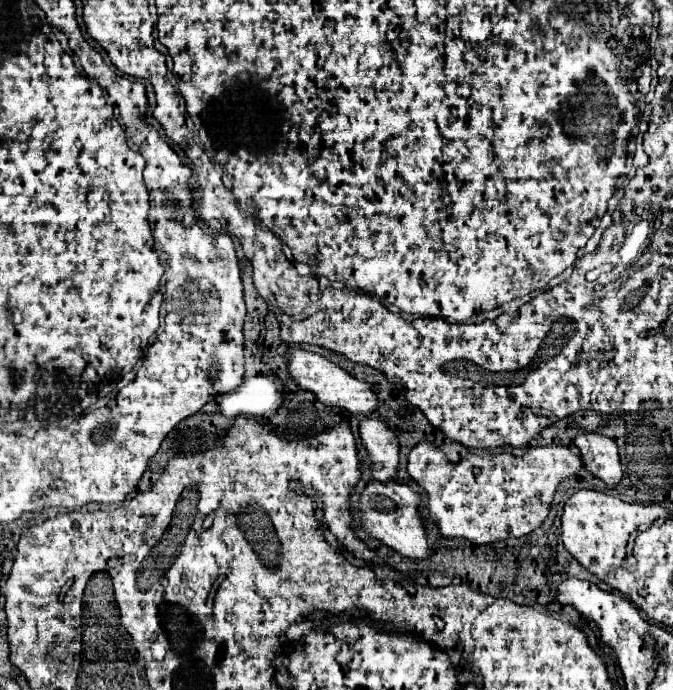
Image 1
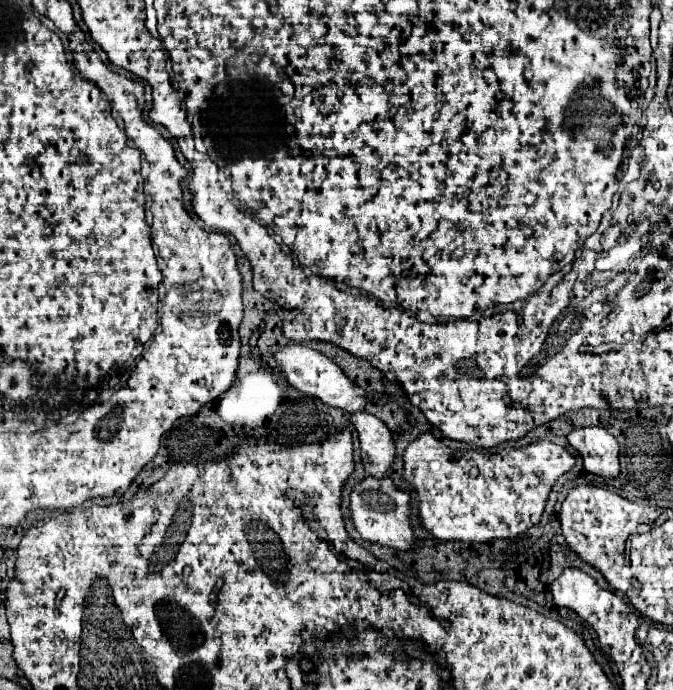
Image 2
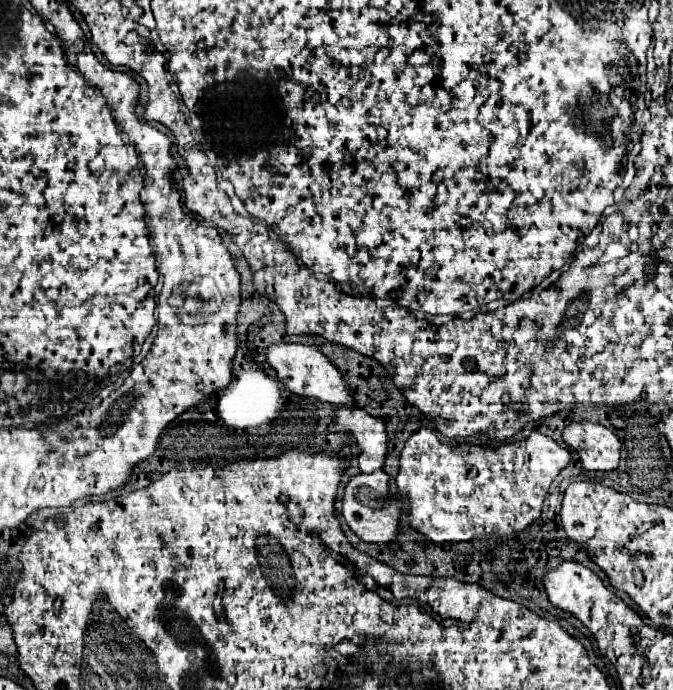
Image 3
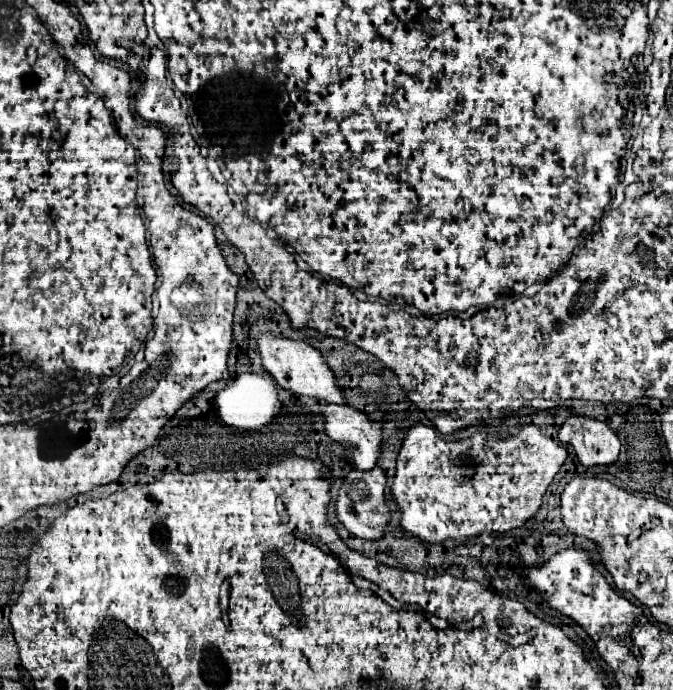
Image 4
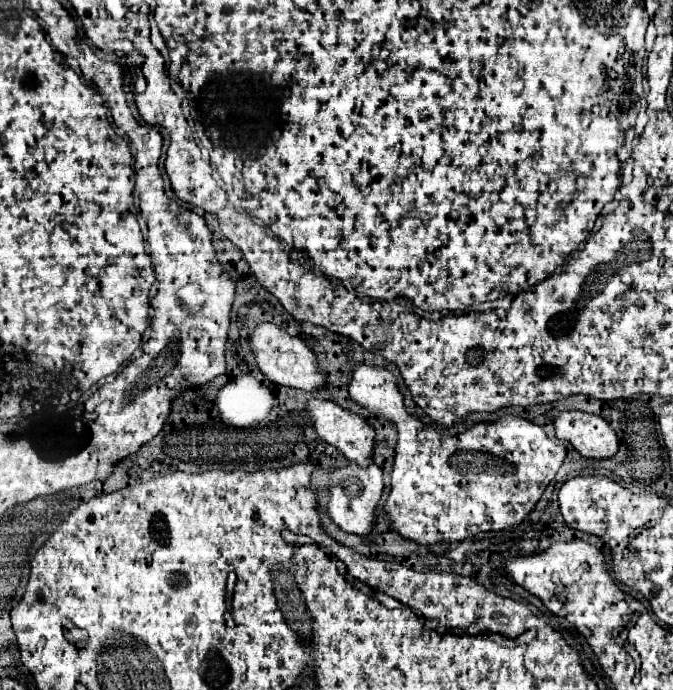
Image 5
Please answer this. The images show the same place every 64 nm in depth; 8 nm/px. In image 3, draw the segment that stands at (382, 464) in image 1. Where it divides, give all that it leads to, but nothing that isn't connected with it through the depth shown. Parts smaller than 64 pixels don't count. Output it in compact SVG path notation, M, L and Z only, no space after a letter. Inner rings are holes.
M338 406L334 412L334 428L336 432L352 434L360 454L358 454L358 466L360 472L370 474L384 464L386 456L386 428L380 418L370 416L362 408L348 408Z

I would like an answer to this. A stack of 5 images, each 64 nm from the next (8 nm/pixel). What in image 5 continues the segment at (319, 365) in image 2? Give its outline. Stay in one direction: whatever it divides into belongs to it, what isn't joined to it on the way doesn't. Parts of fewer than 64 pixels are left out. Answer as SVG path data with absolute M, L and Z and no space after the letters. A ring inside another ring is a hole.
M272 322L256 324L256 328L250 336L250 352L256 358L258 370L274 384L302 388L302 390L314 390L314 388L324 386L324 382L326 382L326 376L316 366L314 352L298 336L290 336L284 328L276 326Z

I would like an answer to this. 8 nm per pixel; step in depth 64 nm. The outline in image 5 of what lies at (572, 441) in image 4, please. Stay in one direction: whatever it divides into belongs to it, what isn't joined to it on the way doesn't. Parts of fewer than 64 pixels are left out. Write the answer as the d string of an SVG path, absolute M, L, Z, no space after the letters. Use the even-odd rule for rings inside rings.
M566 410L554 418L556 438L568 440L584 458L610 458L618 450L616 432L602 416Z

